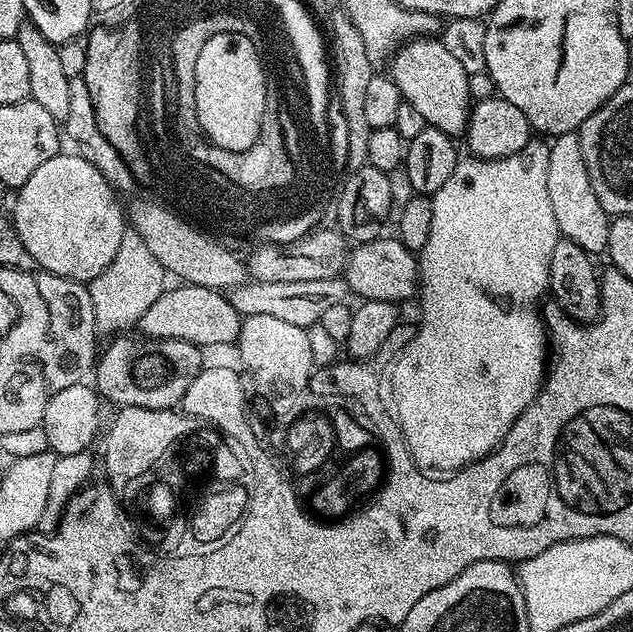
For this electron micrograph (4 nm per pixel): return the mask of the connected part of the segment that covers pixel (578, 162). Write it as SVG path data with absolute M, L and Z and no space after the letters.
M577 132L555 137L549 142L549 146L548 200L552 203L552 215L556 215L559 234L572 239L591 255L605 254L608 247L608 227L612 218L604 211L604 207L600 207L596 191L592 191L592 179L588 179L588 167L584 163L584 151L580 151Z

